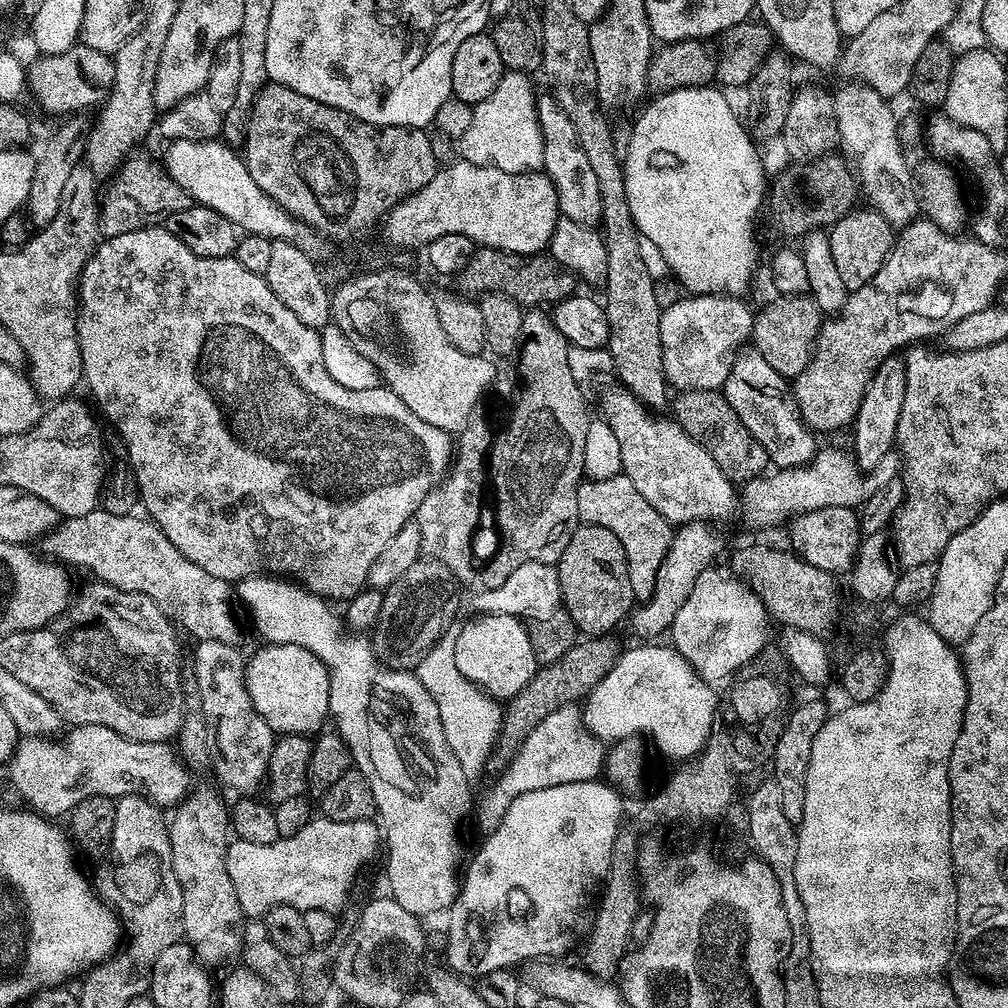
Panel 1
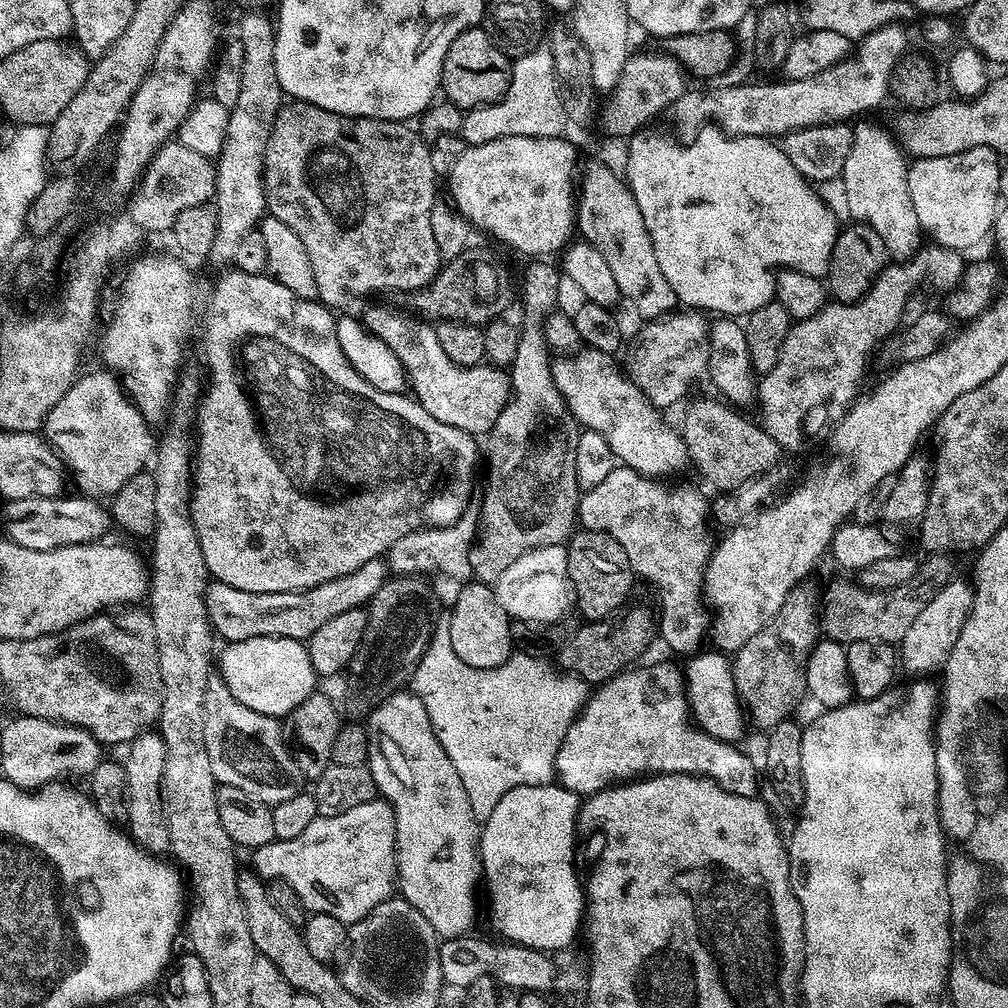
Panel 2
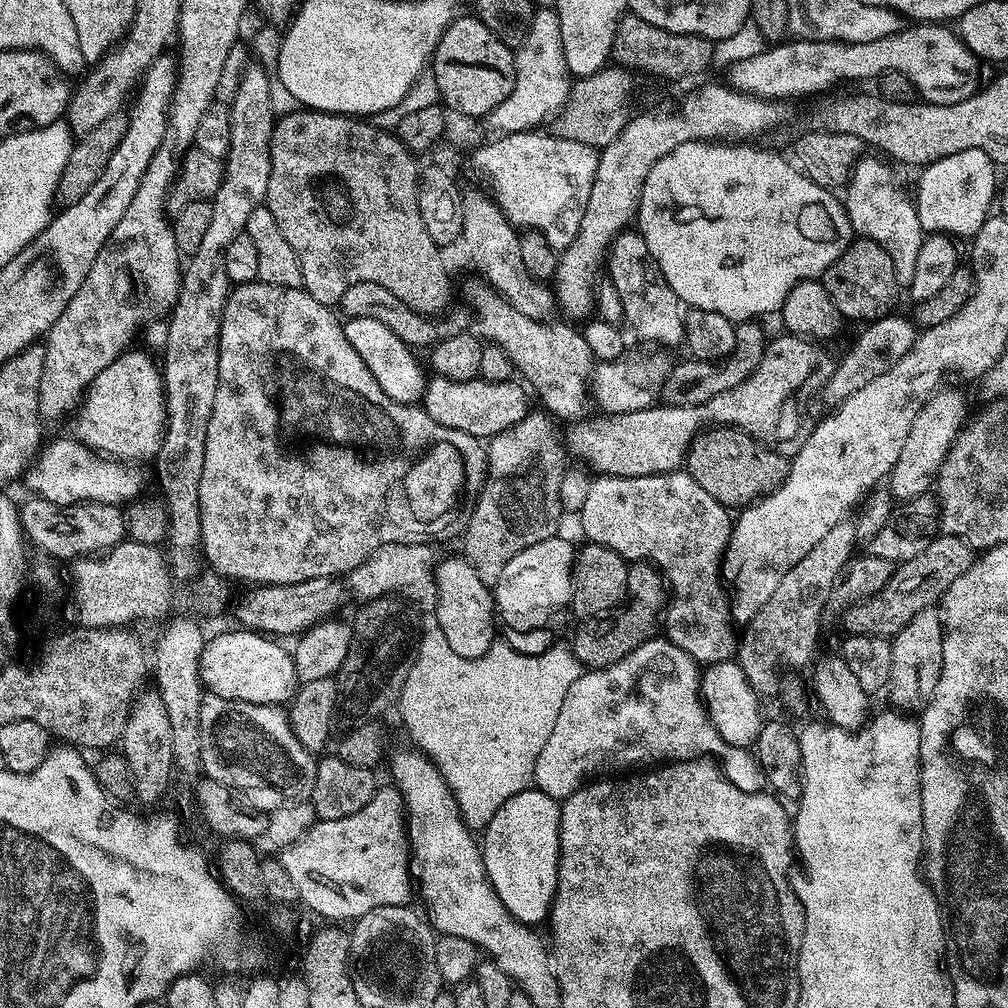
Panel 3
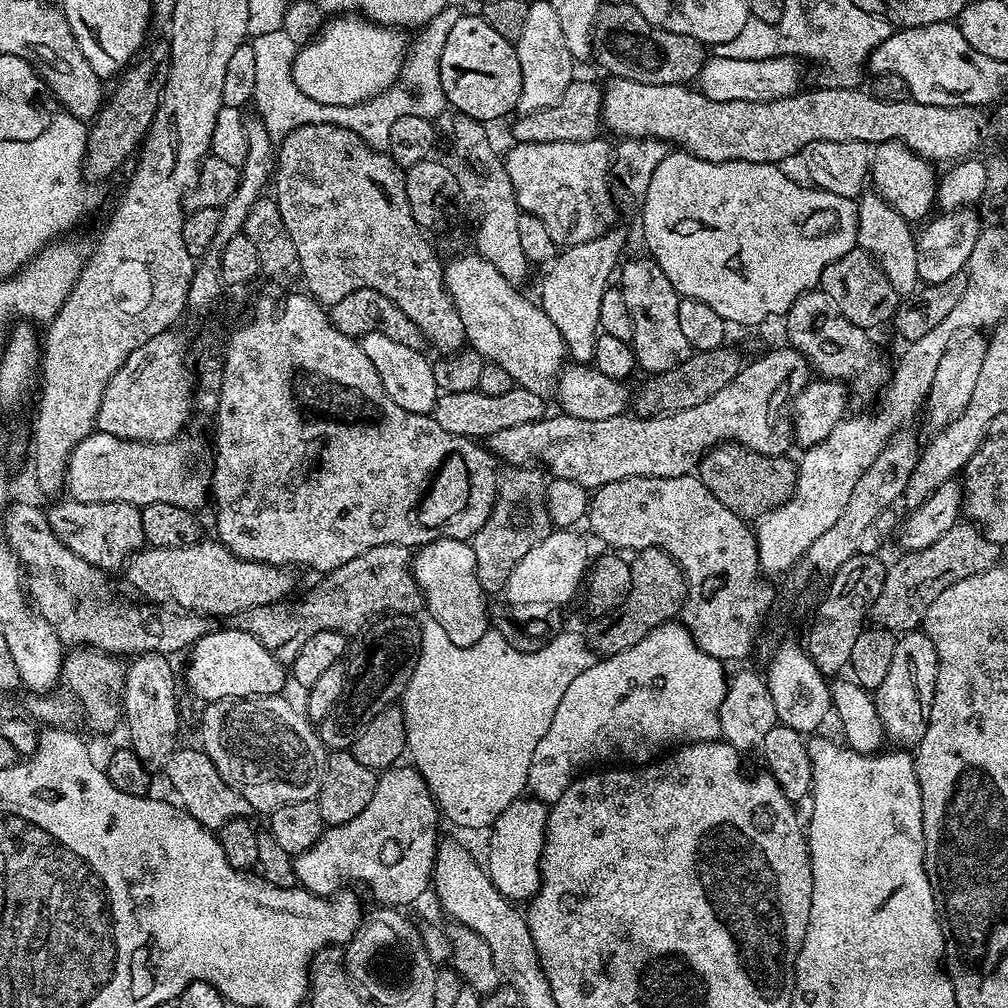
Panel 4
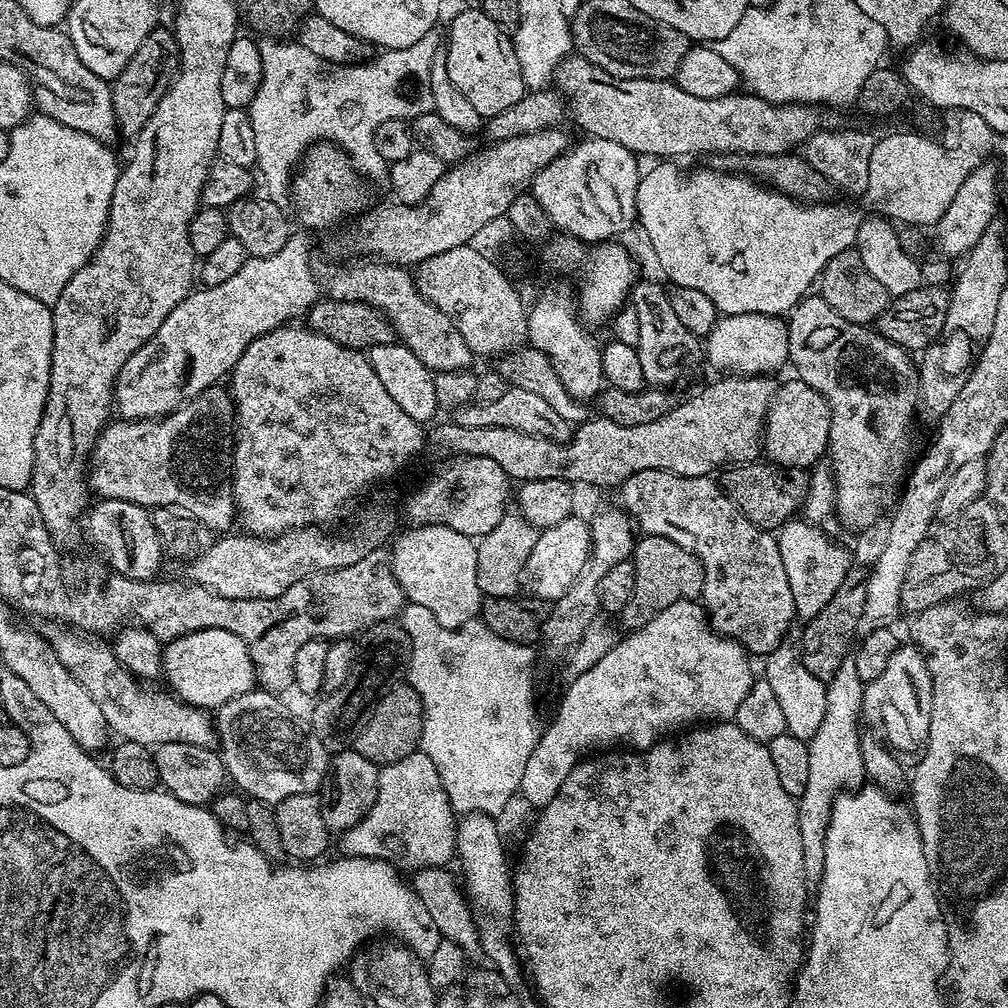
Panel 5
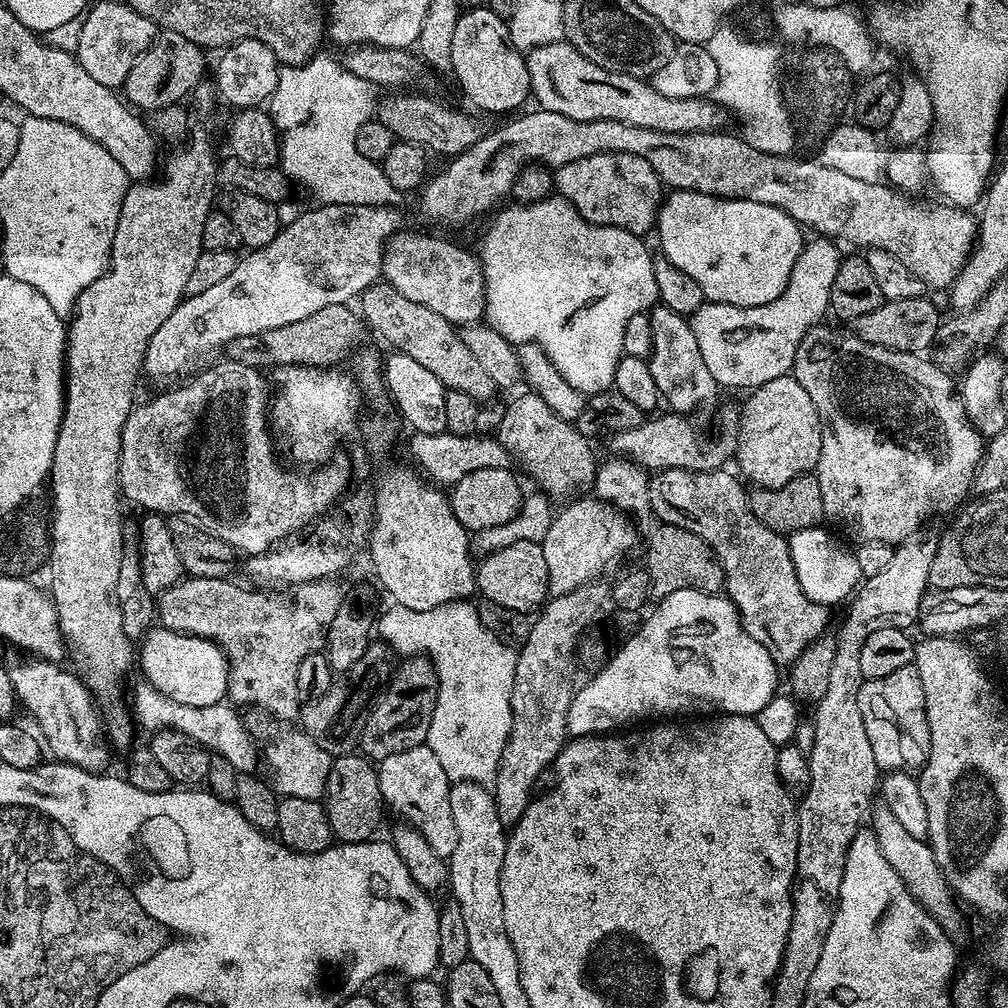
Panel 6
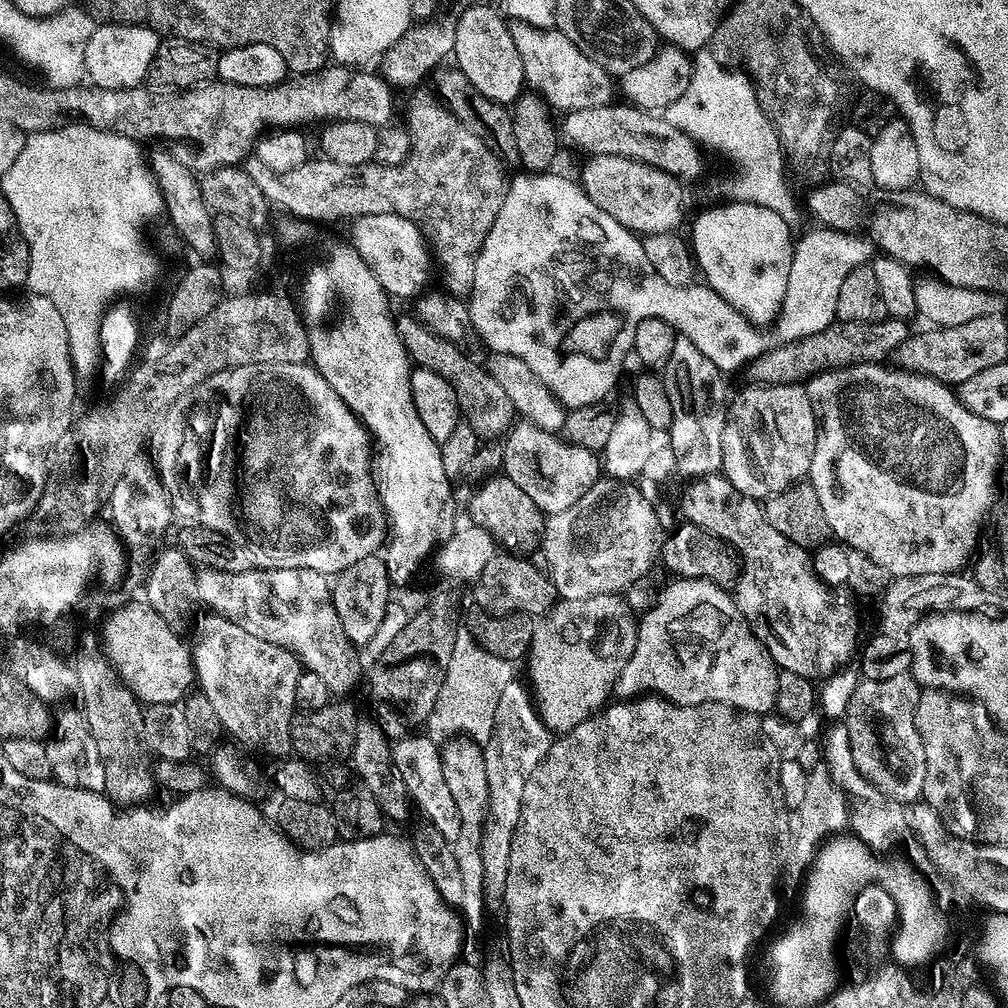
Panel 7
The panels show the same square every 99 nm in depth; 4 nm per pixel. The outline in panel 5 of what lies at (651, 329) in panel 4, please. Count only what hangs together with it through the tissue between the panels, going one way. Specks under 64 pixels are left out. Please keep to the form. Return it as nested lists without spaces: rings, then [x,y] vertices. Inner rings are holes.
[[[643,280],[633,284],[630,293],[630,306],[638,313],[636,353],[642,361],[642,374],[646,374],[649,385],[672,386],[668,384],[678,383],[702,360],[702,340],[690,334],[690,330],[686,330],[686,326],[682,326],[682,321],[674,315],[668,288],[652,280]]]

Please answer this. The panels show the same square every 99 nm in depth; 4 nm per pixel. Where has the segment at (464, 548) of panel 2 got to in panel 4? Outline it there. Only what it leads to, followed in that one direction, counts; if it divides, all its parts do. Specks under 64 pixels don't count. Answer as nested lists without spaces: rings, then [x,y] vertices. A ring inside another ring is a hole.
[[[400,544],[374,546],[317,580],[320,581],[289,608],[280,608],[284,606],[279,603],[263,604],[238,616],[241,630],[258,638],[284,666],[291,666],[302,644],[319,631],[359,633],[369,622],[385,614],[416,614],[422,608],[420,587],[412,577],[409,549]]]

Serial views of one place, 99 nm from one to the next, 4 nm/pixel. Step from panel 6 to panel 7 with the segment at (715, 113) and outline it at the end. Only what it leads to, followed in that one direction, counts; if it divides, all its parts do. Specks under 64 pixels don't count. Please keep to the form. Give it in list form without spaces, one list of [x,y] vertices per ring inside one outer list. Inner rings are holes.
[[[529,24],[511,25],[514,46],[522,58],[524,83],[535,95],[541,96],[549,109],[567,114],[574,110],[590,110],[594,106],[613,103],[618,84],[611,72],[607,72],[598,62],[586,58],[566,34],[557,28],[538,28]]]

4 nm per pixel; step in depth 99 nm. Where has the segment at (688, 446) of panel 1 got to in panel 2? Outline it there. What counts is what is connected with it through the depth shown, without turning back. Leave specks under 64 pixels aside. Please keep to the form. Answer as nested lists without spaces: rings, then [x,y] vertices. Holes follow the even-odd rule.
[[[585,351],[577,358],[564,358],[555,365],[554,375],[556,385],[560,387],[560,393],[568,401],[568,408],[580,421],[585,429],[600,432],[606,442],[610,442],[612,453],[617,461],[625,468],[633,468],[639,476],[649,478],[664,478],[660,476],[672,476],[675,472],[680,472],[690,464],[688,447],[684,444],[683,435],[676,432],[663,420],[661,409],[652,404],[645,396],[644,391],[627,375],[620,373],[620,368],[616,365],[617,357],[607,352]]]

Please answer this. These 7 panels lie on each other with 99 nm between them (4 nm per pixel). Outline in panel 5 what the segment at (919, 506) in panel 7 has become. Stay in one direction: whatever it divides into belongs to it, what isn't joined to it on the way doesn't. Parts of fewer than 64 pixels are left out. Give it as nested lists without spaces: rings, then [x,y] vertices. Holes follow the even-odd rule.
[[[809,294],[787,313],[786,323],[788,325],[788,358],[791,367],[796,367],[795,375],[802,381],[806,382],[806,386],[810,386],[814,390],[818,390],[818,394],[822,394],[822,398],[826,398],[826,402],[830,406],[830,438],[828,439],[828,452],[832,456],[832,464],[830,463],[830,471],[833,480],[836,482],[836,506],[835,515],[840,515],[840,520],[844,524],[849,524],[852,530],[859,530],[866,527],[867,524],[873,524],[875,520],[881,519],[884,507],[895,505],[898,499],[898,493],[901,491],[902,485],[906,480],[906,469],[908,464],[908,451],[912,448],[912,419],[916,416],[916,408],[918,412],[918,401],[920,400],[920,374],[917,365],[912,364],[912,360],[905,349],[900,348],[894,342],[890,342],[885,336],[880,335],[879,331],[873,330],[871,327],[863,324],[851,324],[846,322],[846,318],[838,318],[838,314],[834,314],[834,310],[830,310],[830,306],[826,306],[826,302],[819,294]]]

